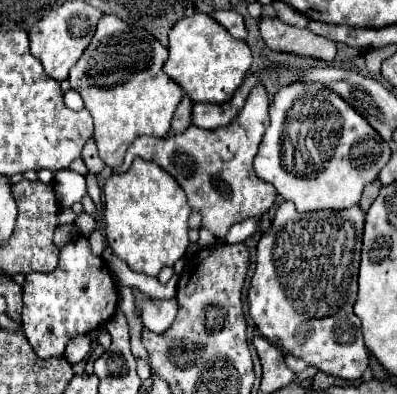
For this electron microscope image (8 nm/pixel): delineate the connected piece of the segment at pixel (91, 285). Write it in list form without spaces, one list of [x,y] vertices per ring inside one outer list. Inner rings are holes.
[[[77,237],[73,243],[65,245],[61,249],[61,257],[59,257],[59,265],[55,271],[51,273],[29,273],[25,277],[25,285],[23,285],[23,333],[29,339],[35,355],[39,359],[49,359],[49,357],[59,357],[65,351],[65,345],[71,337],[75,335],[83,335],[83,333],[91,333],[99,327],[103,327],[113,313],[117,311],[117,285],[115,279],[111,275],[111,271],[107,269],[107,263],[101,257],[95,257],[91,253],[91,245],[87,237]]]

